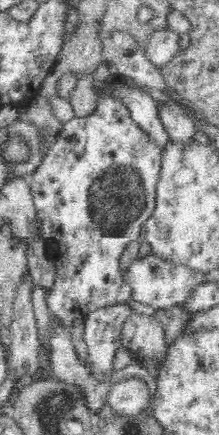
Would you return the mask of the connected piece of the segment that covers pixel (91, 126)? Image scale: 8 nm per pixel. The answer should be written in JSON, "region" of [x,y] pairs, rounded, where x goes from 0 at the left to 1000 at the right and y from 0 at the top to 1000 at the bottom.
{"region":[[[461,214],[452,228],[443,228],[443,241],[434,241],[434,255],[397,269],[352,269],[306,278],[288,285],[288,297],[269,301],[269,310],[256,313],[256,322],[242,333],[224,336],[224,347],[201,356],[187,379],[164,393],[128,407],[128,423],[146,448],[151,471],[164,480],[169,503],[178,503],[178,526],[187,545],[210,554],[215,572],[224,572],[224,589],[256,598],[256,641],[251,655],[233,669],[215,674],[210,692],[224,720],[260,724],[260,731],[279,731],[306,752],[324,754],[342,747],[352,733],[384,733],[384,729],[429,710],[475,701],[530,699],[534,694],[589,694],[607,703],[612,715],[626,717],[680,717],[699,720],[708,710],[658,699],[635,699],[607,690],[603,664],[571,644],[571,637],[553,637],[553,623],[543,614],[543,586],[562,577],[562,568],[589,559],[589,554],[626,554],[635,540],[644,540],[644,524],[694,499],[699,483],[712,467],[712,439],[721,416],[731,411],[731,398],[740,391],[740,349],[717,333],[708,333],[694,320],[671,313],[671,306],[603,274],[598,255],[580,244],[580,237],[553,223],[521,223],[521,218],[489,218],[489,214]]]}

